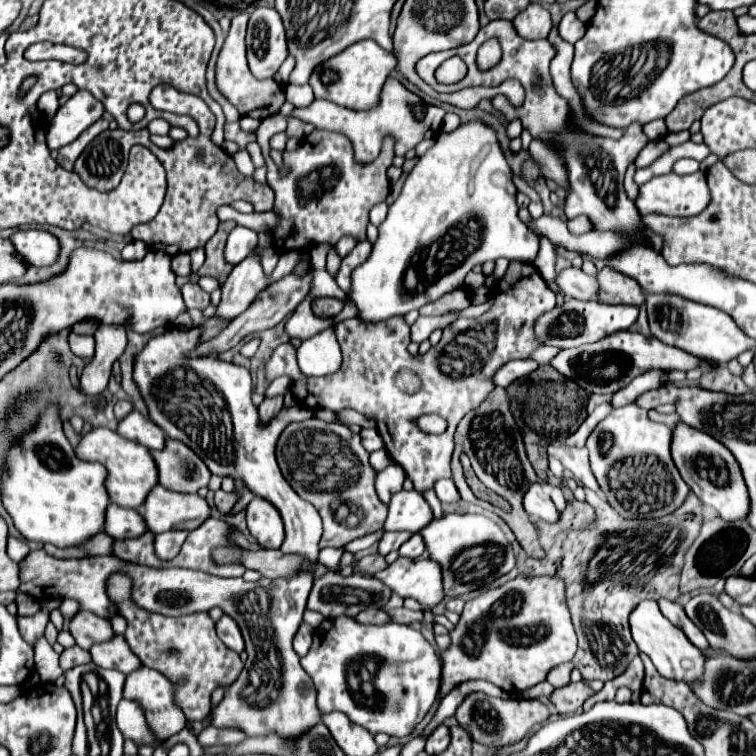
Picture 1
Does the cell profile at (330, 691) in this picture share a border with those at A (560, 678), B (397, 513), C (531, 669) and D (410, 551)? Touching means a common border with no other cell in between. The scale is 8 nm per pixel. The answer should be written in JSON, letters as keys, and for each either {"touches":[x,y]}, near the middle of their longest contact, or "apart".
{"A":"apart","B":"apart","C":{"touches":[439,676]},"D":"apart"}

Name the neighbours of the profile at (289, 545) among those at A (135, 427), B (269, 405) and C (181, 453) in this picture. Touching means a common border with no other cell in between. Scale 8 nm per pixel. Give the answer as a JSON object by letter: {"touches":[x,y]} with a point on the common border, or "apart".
{"A":{"touches":[158,426]},"B":{"touches":[270,420]},"C":{"touches":[193,452]}}

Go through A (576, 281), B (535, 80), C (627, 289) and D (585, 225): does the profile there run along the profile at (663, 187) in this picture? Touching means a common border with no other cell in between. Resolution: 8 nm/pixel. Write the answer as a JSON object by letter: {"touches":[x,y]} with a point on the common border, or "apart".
{"A":"apart","B":{"touches":[637,209]},"C":"apart","D":"apart"}

